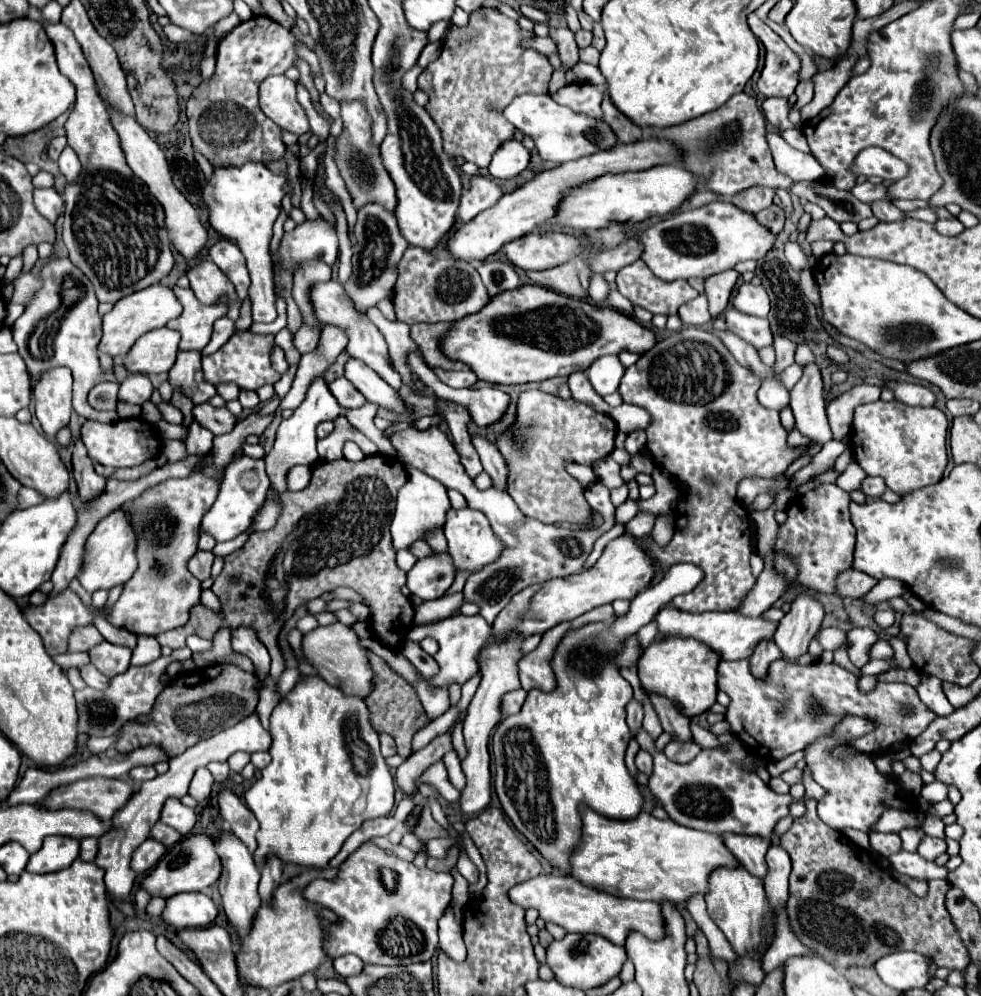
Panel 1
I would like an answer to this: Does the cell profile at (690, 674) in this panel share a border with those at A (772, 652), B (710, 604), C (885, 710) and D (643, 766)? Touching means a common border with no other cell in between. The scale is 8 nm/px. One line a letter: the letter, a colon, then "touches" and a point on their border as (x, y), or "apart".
A: apart
B: apart
C: touches (716, 676)
D: apart

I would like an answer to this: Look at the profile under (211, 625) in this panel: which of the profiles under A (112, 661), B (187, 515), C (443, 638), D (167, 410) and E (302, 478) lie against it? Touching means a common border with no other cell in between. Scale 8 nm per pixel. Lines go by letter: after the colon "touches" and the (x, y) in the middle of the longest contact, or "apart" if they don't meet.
A: apart
B: touches (182, 624)
C: touches (409, 631)
D: apart
E: touches (307, 483)

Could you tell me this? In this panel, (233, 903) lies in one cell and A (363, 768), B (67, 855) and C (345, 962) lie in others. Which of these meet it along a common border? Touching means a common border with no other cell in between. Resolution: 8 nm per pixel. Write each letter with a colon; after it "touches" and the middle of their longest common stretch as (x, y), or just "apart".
A: touches (255, 861)
B: apart
C: apart

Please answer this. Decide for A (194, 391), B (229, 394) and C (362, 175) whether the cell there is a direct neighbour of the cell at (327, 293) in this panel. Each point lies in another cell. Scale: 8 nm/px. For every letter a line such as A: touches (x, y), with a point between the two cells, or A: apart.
A: apart
B: apart
C: apart

